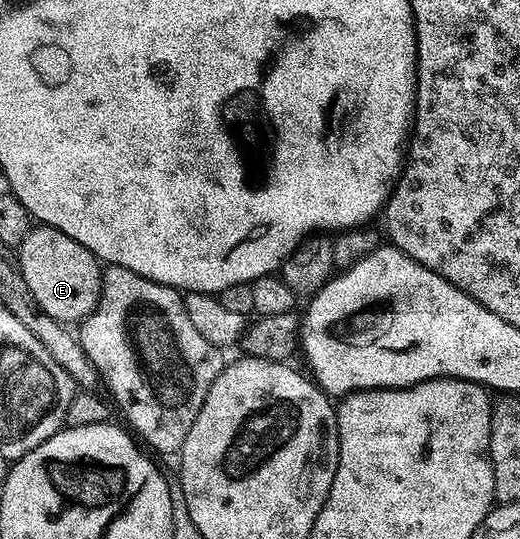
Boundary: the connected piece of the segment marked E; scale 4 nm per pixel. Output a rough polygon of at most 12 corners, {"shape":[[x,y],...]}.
{"shape":[[57,229],[19,242],[21,277],[45,314],[87,318],[100,259]]}

